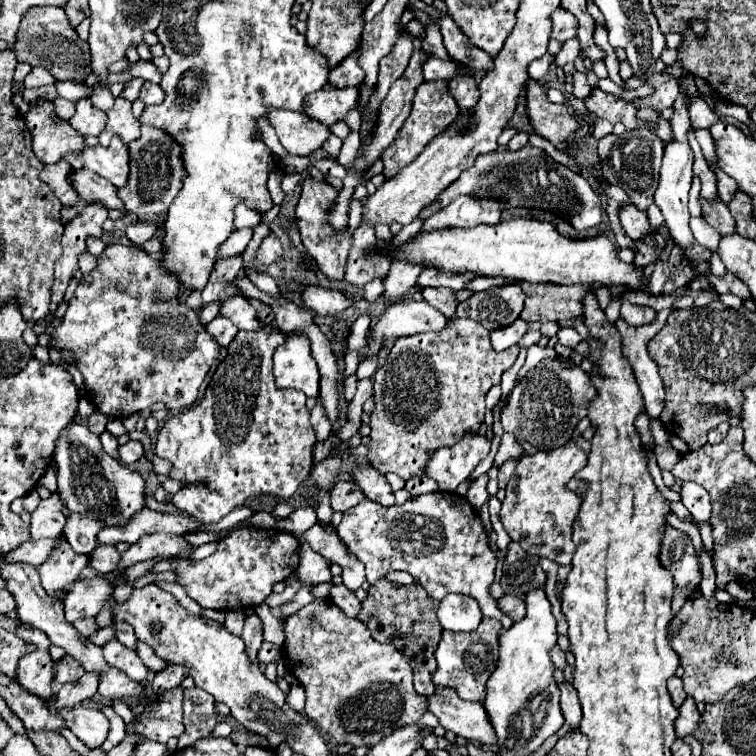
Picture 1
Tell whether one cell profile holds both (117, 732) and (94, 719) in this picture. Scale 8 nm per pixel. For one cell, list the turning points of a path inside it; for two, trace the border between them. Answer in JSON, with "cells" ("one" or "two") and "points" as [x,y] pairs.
{"cells":"two","points":[[101,710],[101,712],[105,714],[110,721],[110,729],[106,741],[104,742],[104,744],[102,744],[101,748]]}

